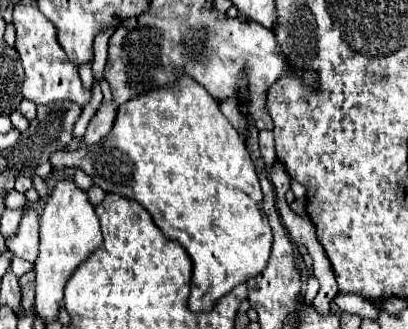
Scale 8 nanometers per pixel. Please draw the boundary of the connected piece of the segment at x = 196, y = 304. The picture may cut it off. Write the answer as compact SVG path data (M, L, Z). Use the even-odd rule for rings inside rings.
M175 75L177 77L177 83L173 83L171 87L157 87L157 89L151 89L143 95L137 95L133 99L129 99L127 103L123 103L119 109L117 109L117 117L115 117L115 123L109 131L109 135L105 139L101 139L99 143L91 145L91 147L83 147L83 149L77 149L77 151L57 151L57 155L53 155L53 167L55 169L83 169L93 181L95 185L99 185L105 193L117 193L117 195L125 195L129 199L135 199L139 201L153 217L155 225L163 231L165 237L173 239L173 241L179 241L189 257L193 259L193 277L191 277L191 297L189 297L189 307L191 311L209 311L213 309L215 301L229 293L235 285L239 283L245 283L245 279L249 279L251 275L257 275L259 271L265 269L265 263L269 261L269 251L271 251L271 243L273 243L273 237L271 237L271 227L267 223L267 215L263 211L263 193L261 193L261 185L259 185L259 179L257 179L257 173L255 173L255 165L249 157L249 151L245 147L245 141L241 139L241 135L237 133L237 129L227 121L227 117L221 113L219 109L219 103L207 93L205 87L201 87L197 81L193 81L189 75Z

